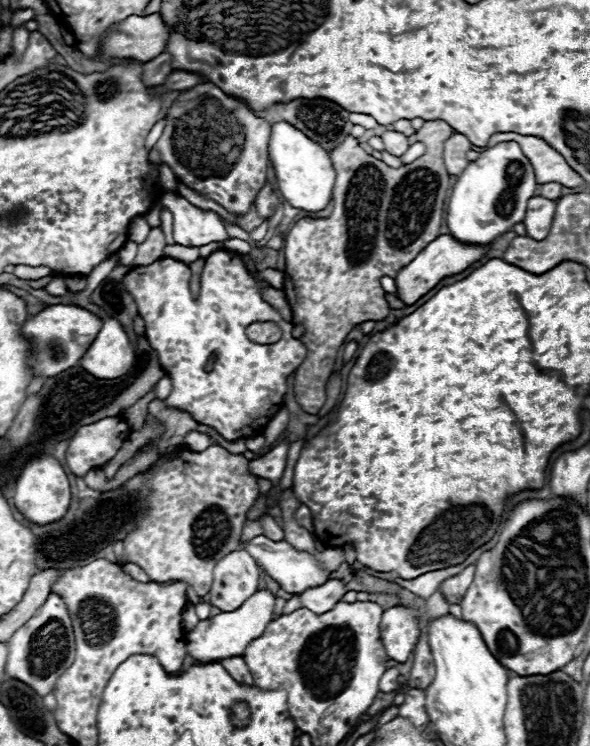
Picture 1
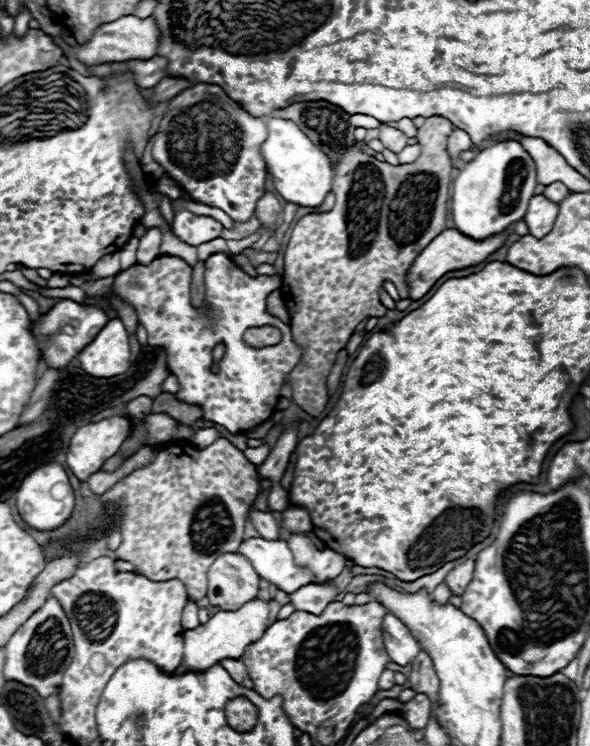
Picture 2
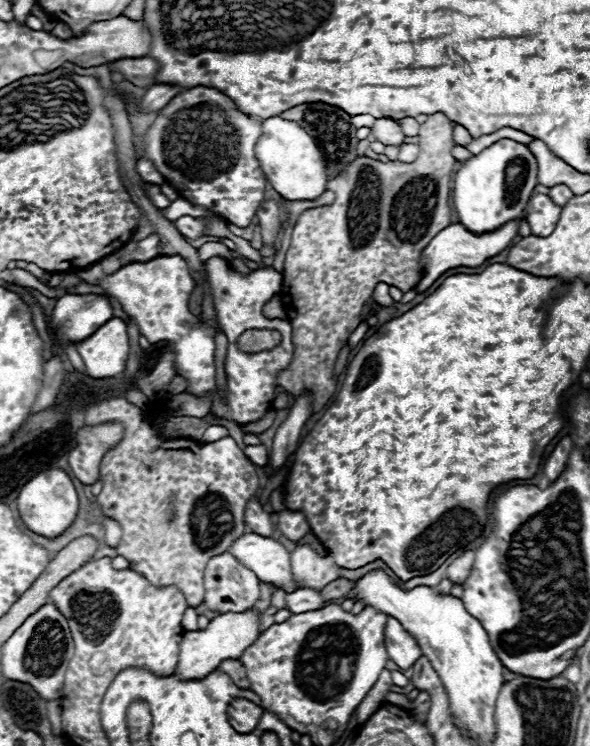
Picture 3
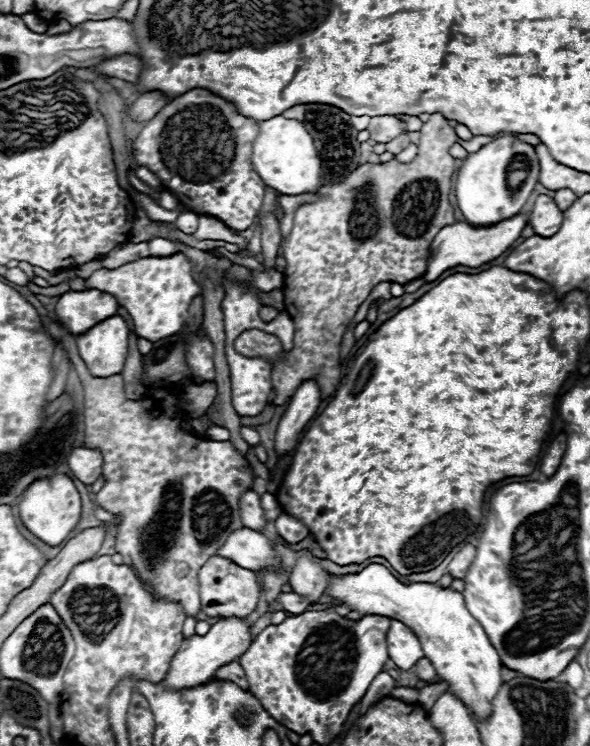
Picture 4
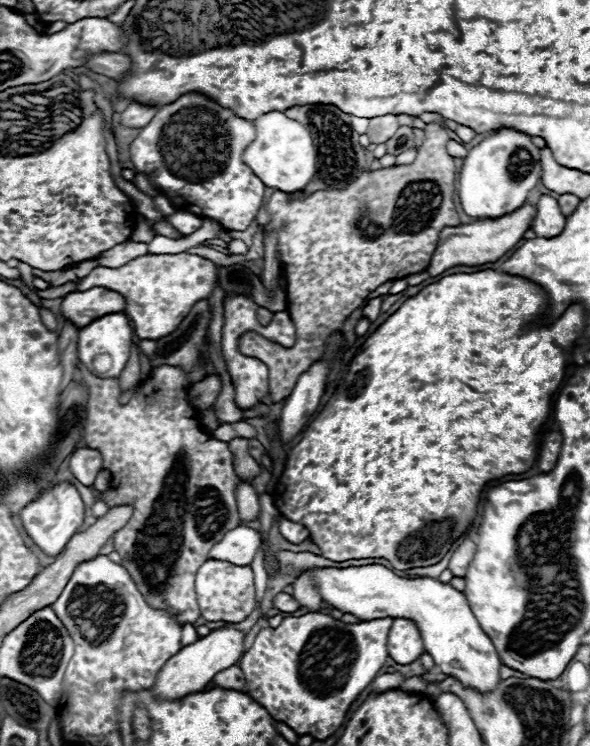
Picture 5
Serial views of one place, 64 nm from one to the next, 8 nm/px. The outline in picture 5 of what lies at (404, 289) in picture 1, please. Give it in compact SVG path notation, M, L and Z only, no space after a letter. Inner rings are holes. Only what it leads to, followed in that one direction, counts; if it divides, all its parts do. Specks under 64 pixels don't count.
M524 204L520 210L514 210L512 214L500 216L500 218L488 218L488 220L476 220L472 224L458 224L458 226L446 226L440 236L436 250L428 264L428 274L438 276L444 270L464 264L464 266L480 266L486 262L494 262L500 256L504 256L510 248L516 246L516 242L524 236L524 232L530 228L532 218L536 216L536 208Z

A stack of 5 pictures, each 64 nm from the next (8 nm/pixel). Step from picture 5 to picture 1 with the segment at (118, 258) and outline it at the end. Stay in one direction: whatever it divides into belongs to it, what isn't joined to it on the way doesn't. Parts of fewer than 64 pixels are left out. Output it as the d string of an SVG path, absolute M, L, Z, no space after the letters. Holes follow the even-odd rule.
M152 228L146 242L138 246L138 256L134 260L136 266L148 266L164 256L164 232L162 228Z

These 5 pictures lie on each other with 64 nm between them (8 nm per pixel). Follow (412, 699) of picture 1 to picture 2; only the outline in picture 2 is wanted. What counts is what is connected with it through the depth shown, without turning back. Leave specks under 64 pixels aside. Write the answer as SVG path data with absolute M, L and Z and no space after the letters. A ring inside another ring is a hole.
M416 694L412 700L408 700L402 708L400 708L402 718L416 730L422 730L430 718L430 700L426 694Z

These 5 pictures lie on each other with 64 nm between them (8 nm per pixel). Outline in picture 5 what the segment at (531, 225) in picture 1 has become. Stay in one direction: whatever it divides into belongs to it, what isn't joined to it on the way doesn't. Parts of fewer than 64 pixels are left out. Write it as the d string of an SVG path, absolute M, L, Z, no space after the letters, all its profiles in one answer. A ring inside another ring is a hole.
M540 196L536 204L536 216L532 220L532 230L540 238L552 238L562 232L566 216L560 212L558 200L552 196Z

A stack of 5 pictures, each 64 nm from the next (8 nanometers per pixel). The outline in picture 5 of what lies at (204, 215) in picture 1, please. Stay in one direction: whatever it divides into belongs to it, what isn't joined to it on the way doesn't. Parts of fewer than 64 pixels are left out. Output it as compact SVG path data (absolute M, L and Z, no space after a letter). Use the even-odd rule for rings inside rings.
M176 212L176 214L168 216L168 222L170 222L178 232L182 232L182 234L186 236L186 234L192 234L194 230L200 228L202 218L196 216L196 214L192 214L192 212Z

